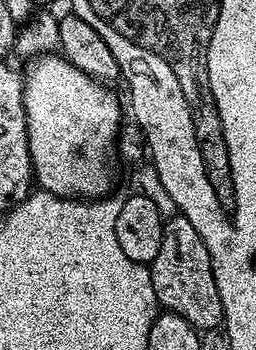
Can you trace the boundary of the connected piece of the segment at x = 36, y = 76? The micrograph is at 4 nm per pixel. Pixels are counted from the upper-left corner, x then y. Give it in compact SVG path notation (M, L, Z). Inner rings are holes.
M47 54L37 57L27 68L24 68L24 79L22 89L24 90L24 110L26 111L26 133L28 134L28 150L30 161L34 164L34 175L36 184L43 192L51 192L57 196L67 198L101 198L111 191L110 183L114 180L114 160L116 161L116 149L118 146L118 133L120 131L120 119L122 108L118 105L118 96L113 92L113 87L107 86L103 81L94 80L84 70L76 70L66 61L61 54Z

